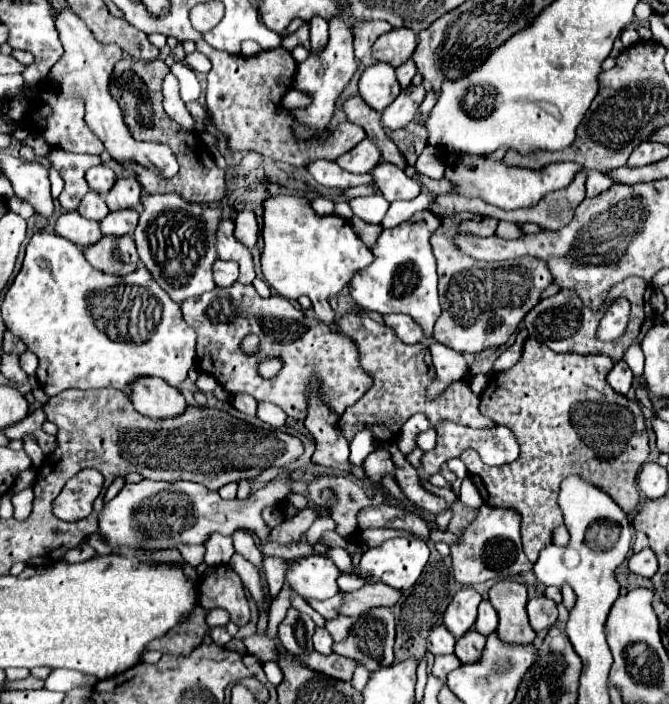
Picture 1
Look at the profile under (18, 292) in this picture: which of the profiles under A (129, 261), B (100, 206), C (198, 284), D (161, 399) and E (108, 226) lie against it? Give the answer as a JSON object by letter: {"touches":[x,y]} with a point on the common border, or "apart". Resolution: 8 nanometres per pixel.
{"A":{"touches":[103,271]},"B":"apart","C":{"touches":[158,283]},"D":{"touches":[152,375]},"E":"apart"}

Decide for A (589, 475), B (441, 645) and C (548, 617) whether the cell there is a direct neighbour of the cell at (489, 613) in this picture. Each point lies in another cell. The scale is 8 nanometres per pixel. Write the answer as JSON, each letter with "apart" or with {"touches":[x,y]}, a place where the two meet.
{"A":"apart","B":"apart","C":"apart"}

